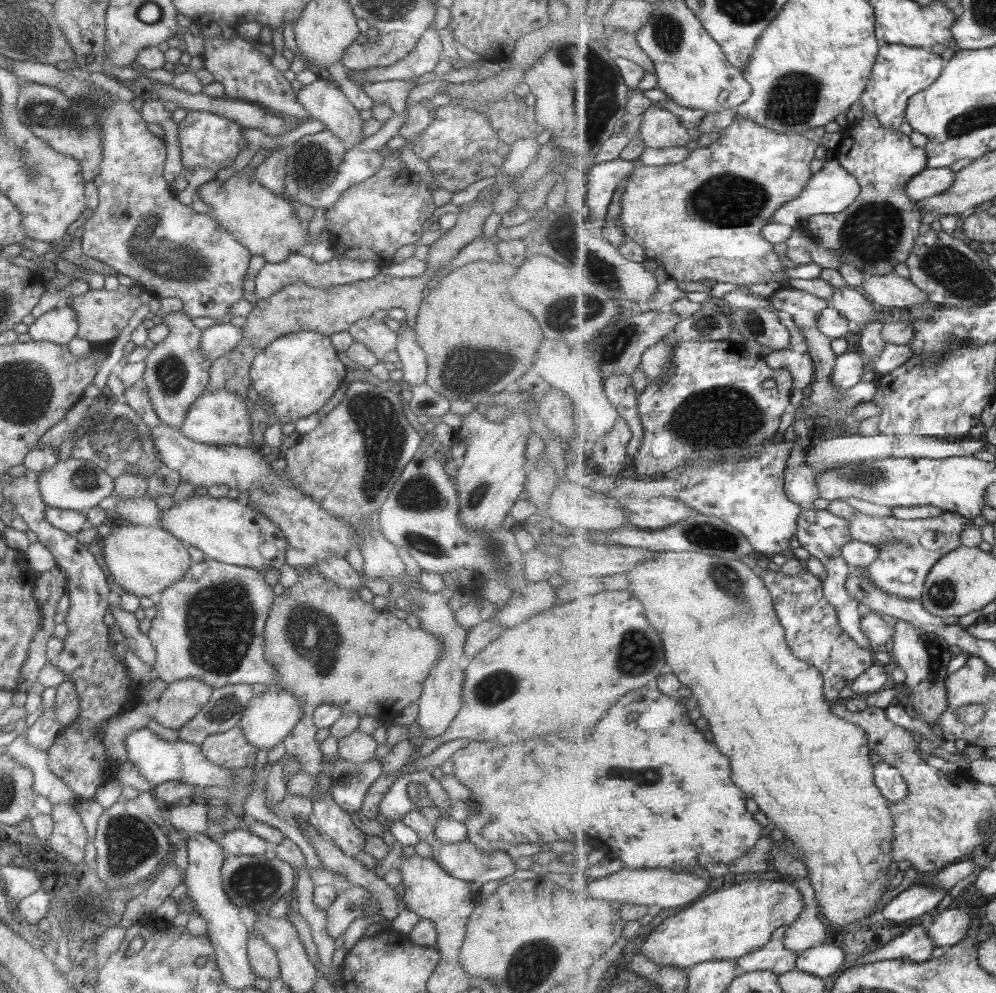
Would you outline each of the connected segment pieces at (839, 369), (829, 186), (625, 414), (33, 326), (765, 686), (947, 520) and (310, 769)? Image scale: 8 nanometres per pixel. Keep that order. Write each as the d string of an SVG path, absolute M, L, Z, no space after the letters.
M844 352L837 356L834 371L832 372L833 382L845 390L859 384L863 374L867 371L868 359L857 352Z
M828 148L823 158L822 168L809 179L807 186L803 189L799 198L787 202L785 206L781 206L775 212L773 223L797 227L802 226L803 222L811 217L824 216L825 214L840 214L857 201L861 191L862 186L859 184L858 178L840 165L838 161L838 149Z
M630 374L613 375L604 379L606 397L615 405L621 417L633 429L633 438L628 444L628 454L635 455L641 448L644 428L638 409L638 395Z
M60 304L37 318L28 326L27 334L33 342L49 342L66 346L78 329L74 310Z
M658 552L654 558L649 560L644 560L639 566L636 566L633 570L628 570L624 574L629 580L630 585L627 587L627 590L631 591L643 604L644 604L644 613L647 618L651 621L651 624L661 633L661 638L664 642L665 647L665 656L667 656L667 662L671 664L673 673L675 673L680 679L683 686L688 687L691 690L692 696L697 700L698 708L700 714L707 720L709 724L709 729L713 734L714 742L717 743L717 746L720 747L721 753L727 754L729 759L733 762L733 782L736 782L737 786L741 786L749 798L753 798L756 802L759 802L759 810L763 812L769 820L775 823L775 827L780 831L783 831L783 837L789 839L804 856L804 864L808 869L808 878L811 881L812 887L816 890L816 899L818 900L820 906L820 912L833 924L837 926L843 926L849 924L850 926L865 925L868 921L877 919L880 916L880 912L877 911L877 904L881 904L881 898L885 894L885 888L890 880L889 871L891 868L894 868L894 839L893 834L895 834L896 823L893 822L893 813L890 809L890 800L885 798L885 795L881 792L879 785L876 783L876 778L873 771L873 764L871 764L871 758L869 754L872 754L868 744L869 739L868 735L864 734L864 731L859 727L855 726L847 720L839 718L832 712L832 702L829 702L825 698L825 679L822 672L812 664L801 660L794 652L792 647L789 646L788 639L786 638L785 627L781 624L780 618L778 617L776 607L773 603L772 594L768 589L768 586L765 584L764 578L761 578L760 574L757 574L755 568L747 566L741 562L741 559L731 559L723 558L721 556L711 556L710 554L703 554L701 552Z
M859 511L851 521L854 540L874 544L880 548L879 558L871 566L865 566L866 575L889 594L906 599L921 599L927 577L932 568L946 554L961 548L961 535L972 519L959 513L943 511L937 517L924 519L899 519L891 516L871 517Z
M305 712L295 727L289 731L289 735L281 742L285 748L285 755L297 761L299 771L315 777L320 773L319 769L323 763L319 742L315 738L317 730L312 724L312 714Z

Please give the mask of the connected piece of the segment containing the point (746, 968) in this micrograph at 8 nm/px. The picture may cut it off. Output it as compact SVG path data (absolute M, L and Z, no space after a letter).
M786 928L777 929L768 945L738 958L737 968L743 972L771 970L779 976L796 970L799 954L785 946L785 937Z

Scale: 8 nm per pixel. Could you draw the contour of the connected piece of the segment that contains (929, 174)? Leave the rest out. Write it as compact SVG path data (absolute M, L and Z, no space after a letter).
M927 167L916 174L908 184L908 195L913 201L925 201L943 194L955 184L956 172L949 167Z

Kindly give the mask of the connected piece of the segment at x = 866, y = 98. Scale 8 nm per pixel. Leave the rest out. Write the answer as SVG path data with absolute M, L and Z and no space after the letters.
M880 41L880 52L873 67L872 76L869 78L866 91L860 98L863 110L875 113L880 122L889 129L901 128L903 120L906 119L909 99L922 90L928 89L943 74L948 55L937 54L931 48Z

